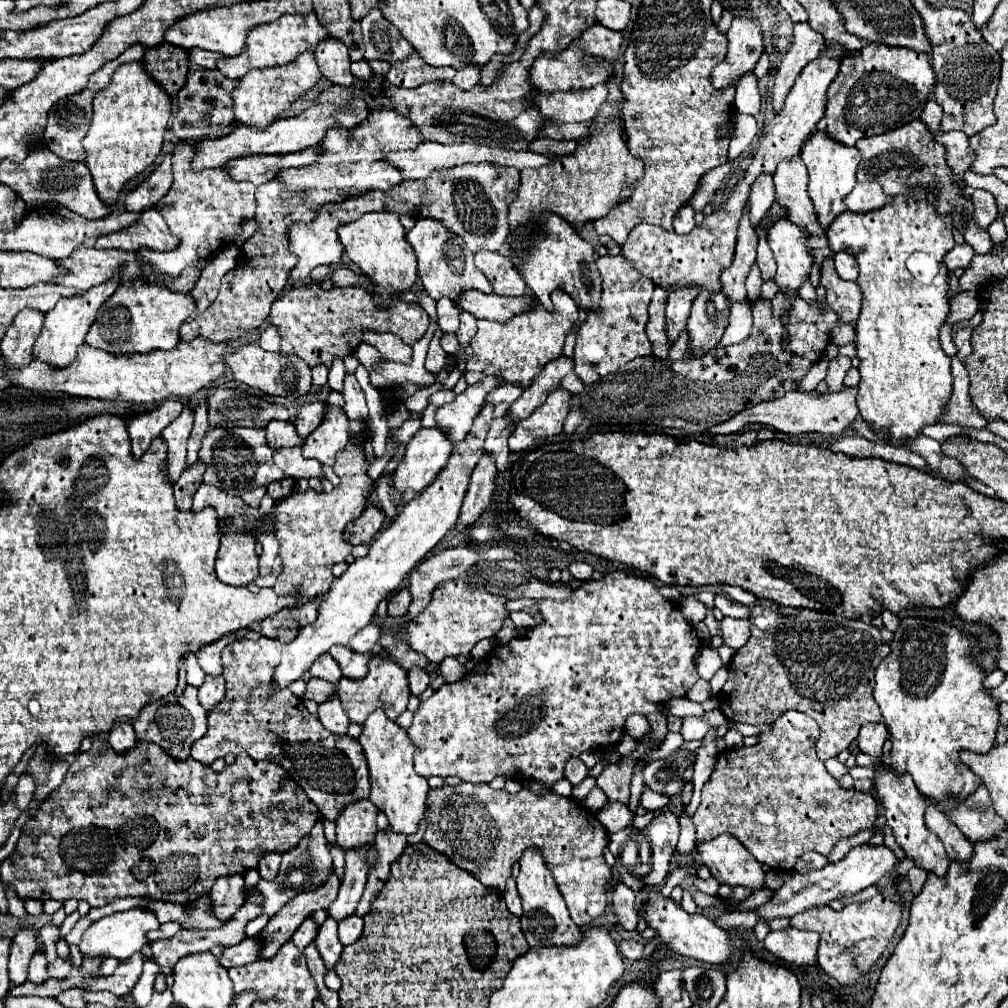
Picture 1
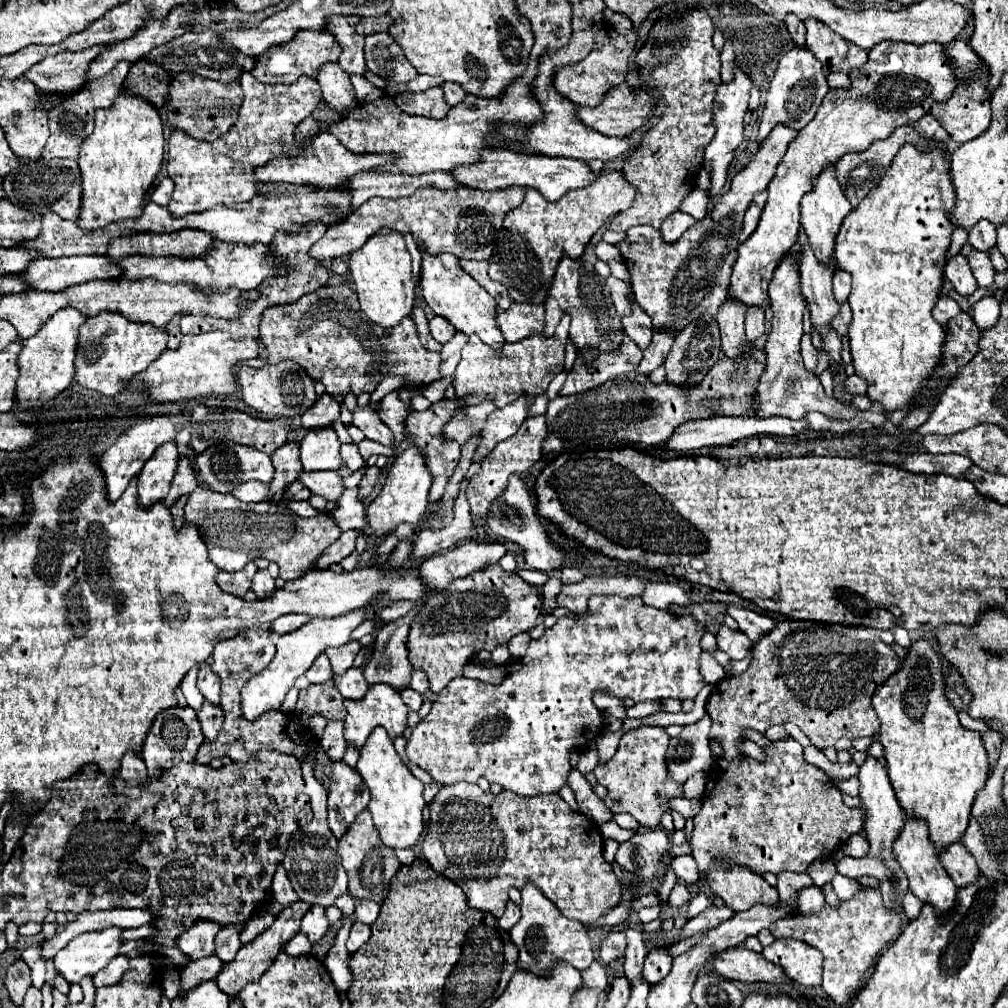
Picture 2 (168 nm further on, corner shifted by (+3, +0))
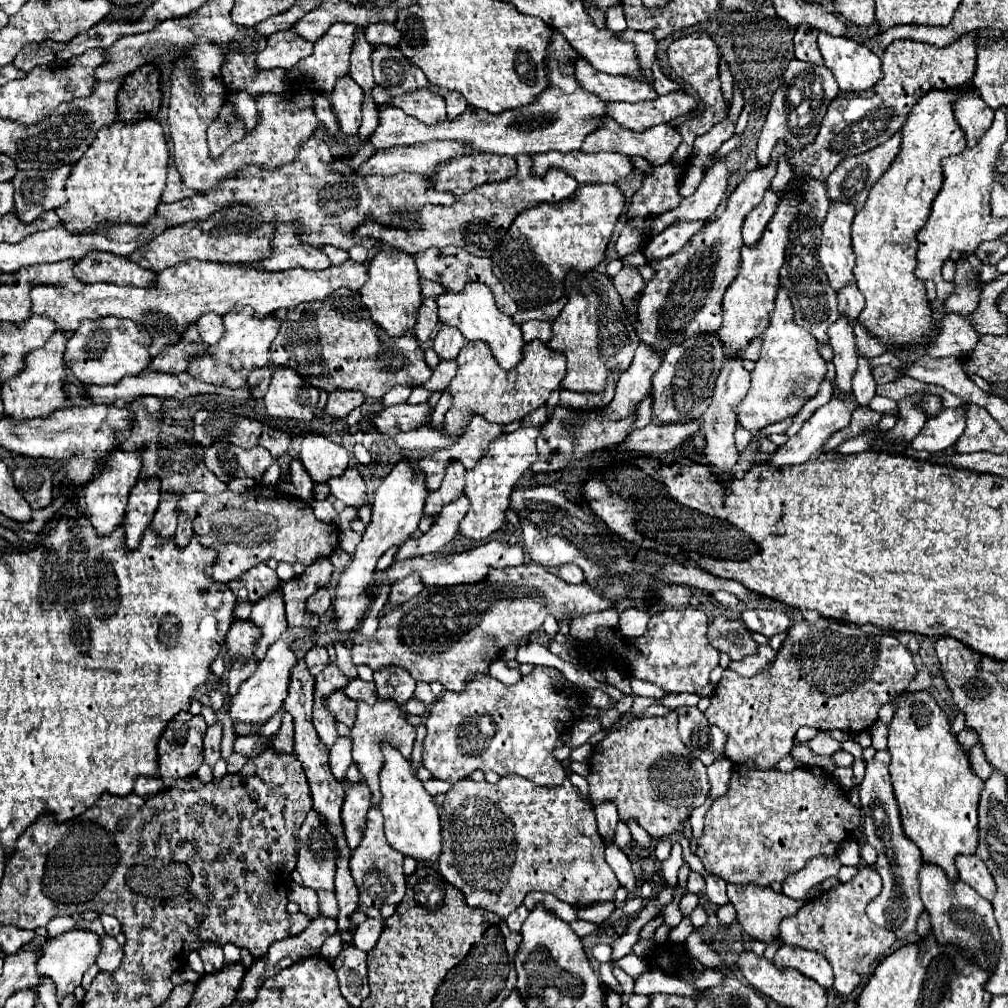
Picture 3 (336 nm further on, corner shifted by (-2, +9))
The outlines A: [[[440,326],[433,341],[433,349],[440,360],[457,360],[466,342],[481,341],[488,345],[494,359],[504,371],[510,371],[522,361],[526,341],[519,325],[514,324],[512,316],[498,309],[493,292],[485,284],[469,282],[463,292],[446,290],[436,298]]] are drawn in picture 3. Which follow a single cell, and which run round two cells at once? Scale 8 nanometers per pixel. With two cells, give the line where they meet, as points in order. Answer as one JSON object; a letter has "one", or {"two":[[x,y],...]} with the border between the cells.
{"A":{"two":[[440,324],[444,323],[455,327],[464,336],[466,341]]}}

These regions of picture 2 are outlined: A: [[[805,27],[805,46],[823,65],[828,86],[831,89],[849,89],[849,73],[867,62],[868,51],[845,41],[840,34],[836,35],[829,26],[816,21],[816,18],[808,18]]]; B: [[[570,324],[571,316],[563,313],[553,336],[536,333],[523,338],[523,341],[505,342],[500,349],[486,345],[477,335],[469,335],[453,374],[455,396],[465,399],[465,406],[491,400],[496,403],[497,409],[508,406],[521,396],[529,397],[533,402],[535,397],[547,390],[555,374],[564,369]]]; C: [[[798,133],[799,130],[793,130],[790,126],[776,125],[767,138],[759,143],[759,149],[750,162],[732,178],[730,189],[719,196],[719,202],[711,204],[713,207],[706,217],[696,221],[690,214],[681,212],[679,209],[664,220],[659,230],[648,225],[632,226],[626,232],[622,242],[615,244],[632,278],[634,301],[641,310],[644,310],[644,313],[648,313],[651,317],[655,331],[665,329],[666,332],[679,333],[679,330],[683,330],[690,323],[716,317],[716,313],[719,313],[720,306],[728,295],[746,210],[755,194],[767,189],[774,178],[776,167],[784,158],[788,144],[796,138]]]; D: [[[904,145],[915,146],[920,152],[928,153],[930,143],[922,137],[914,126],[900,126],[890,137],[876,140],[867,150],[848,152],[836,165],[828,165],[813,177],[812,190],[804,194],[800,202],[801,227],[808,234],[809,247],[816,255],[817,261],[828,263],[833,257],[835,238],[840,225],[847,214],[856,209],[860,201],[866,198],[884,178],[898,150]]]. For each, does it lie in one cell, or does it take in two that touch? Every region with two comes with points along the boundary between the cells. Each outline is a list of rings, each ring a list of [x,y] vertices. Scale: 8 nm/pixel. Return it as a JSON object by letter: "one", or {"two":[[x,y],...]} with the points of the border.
{"A":"one","B":"one","C":{"two":[[696,221],[674,241],[664,240],[659,233],[659,228]]},"D":{"two":[[835,165],[836,179],[852,209]]}}

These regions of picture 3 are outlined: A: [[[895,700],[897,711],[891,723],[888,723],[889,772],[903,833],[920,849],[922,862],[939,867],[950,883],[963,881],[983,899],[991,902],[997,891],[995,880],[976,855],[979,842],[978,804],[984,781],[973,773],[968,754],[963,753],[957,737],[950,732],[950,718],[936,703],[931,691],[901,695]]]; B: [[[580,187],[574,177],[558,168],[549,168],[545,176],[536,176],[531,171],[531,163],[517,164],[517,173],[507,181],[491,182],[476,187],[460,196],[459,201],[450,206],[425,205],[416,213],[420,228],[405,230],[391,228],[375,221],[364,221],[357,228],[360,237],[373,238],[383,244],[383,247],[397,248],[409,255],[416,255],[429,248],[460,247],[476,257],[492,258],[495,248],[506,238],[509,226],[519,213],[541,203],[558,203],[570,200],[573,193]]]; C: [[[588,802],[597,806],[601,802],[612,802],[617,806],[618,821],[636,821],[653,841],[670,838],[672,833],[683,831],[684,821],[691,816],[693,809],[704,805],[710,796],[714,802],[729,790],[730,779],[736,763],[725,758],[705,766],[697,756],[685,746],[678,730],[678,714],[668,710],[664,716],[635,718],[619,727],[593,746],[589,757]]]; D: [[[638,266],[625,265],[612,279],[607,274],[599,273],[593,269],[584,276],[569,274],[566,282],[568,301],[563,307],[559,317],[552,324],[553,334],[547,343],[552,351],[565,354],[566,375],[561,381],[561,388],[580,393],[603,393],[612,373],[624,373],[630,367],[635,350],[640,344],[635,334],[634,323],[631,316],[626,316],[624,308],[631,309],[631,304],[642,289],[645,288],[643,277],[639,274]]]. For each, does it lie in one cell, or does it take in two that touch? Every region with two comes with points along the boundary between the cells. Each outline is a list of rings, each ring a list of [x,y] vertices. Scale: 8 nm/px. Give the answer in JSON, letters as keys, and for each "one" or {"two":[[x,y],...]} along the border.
{"A":{"two":[[975,854],[959,854],[955,858],[955,867],[959,879]]},"B":"one","C":{"two":[[706,766],[709,781],[710,795]]},"D":{"two":[[612,279],[611,282],[625,306]]}}

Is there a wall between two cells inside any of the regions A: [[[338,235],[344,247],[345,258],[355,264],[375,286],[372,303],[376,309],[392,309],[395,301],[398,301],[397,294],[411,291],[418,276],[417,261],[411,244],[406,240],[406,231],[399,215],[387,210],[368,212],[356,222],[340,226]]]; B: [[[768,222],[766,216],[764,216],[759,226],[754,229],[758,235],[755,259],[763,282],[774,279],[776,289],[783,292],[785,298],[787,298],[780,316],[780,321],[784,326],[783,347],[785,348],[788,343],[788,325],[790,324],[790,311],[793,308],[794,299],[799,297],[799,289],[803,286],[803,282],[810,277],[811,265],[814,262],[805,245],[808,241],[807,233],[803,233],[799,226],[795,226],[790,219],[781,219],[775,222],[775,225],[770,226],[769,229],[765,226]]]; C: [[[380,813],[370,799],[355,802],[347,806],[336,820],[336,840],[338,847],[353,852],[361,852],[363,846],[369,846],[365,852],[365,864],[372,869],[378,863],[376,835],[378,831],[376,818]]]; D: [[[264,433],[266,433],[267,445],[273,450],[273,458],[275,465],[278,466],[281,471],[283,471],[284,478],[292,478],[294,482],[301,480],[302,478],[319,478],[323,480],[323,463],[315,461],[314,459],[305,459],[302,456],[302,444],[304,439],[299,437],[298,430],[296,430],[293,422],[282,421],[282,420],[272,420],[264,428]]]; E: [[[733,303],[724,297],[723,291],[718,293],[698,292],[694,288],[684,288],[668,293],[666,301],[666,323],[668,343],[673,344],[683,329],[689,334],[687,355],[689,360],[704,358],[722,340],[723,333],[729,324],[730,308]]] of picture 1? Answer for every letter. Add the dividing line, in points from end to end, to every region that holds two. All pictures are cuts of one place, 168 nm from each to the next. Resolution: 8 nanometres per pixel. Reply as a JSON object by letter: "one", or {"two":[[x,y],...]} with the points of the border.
{"A":"one","B":{"two":[[769,229],[765,234],[765,238],[776,263],[774,278]]},"C":"one","D":{"two":[[300,448],[280,448],[273,451]]},"E":{"two":[[699,292],[691,304],[684,328]]}}

